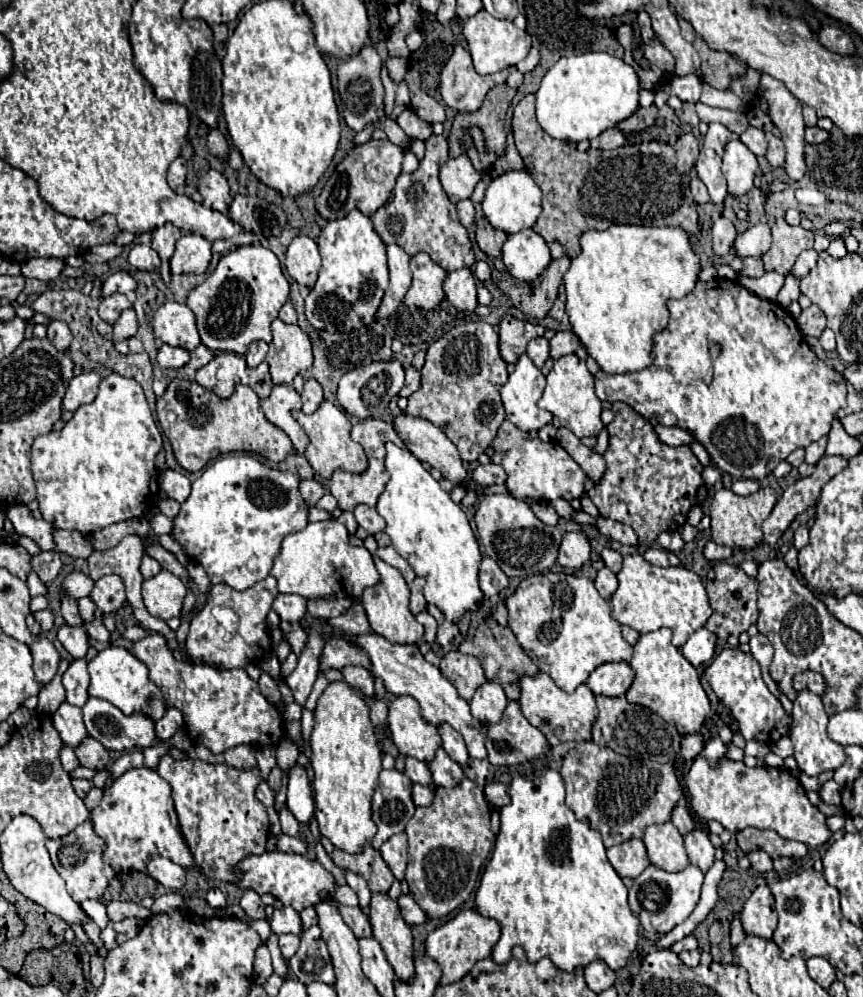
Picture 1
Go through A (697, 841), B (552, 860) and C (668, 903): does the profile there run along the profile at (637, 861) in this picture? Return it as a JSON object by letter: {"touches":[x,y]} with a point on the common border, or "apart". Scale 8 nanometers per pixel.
{"A":"apart","B":{"touches":[612,866]},"C":{"touches":[641,873]}}

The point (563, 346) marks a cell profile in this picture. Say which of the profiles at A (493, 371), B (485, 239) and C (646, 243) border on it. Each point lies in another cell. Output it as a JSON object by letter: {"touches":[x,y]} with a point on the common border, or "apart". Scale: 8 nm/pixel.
{"A":"apart","B":"apart","C":{"touches":[575,334]}}

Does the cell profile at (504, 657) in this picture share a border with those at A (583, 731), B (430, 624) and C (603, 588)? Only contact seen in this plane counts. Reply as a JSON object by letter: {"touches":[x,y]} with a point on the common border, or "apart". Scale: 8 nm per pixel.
{"A":{"touches":[518,682]},"B":"apart","C":"apart"}

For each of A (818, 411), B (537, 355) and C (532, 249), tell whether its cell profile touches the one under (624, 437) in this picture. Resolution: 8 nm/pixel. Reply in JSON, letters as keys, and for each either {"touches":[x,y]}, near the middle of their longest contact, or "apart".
{"A":{"touches":[635,411]},"B":"apart","C":"apart"}

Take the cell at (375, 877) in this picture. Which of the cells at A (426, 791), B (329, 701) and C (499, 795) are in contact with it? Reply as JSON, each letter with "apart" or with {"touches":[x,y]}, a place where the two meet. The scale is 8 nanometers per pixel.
{"A":"apart","B":{"touches":[352,852]},"C":"apart"}

